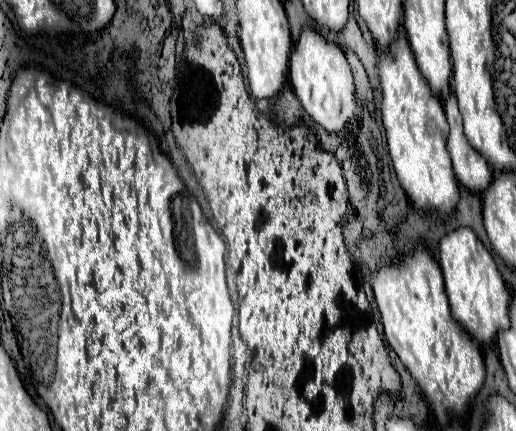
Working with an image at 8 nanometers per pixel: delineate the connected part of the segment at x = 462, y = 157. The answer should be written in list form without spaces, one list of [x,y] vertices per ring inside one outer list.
[[[453,94],[443,96],[443,108],[449,122],[449,140],[447,150],[451,154],[453,170],[463,188],[469,192],[483,192],[491,184],[491,170],[487,162],[479,156],[479,152],[473,152],[469,142],[463,134],[461,114],[457,108],[457,100]]]

